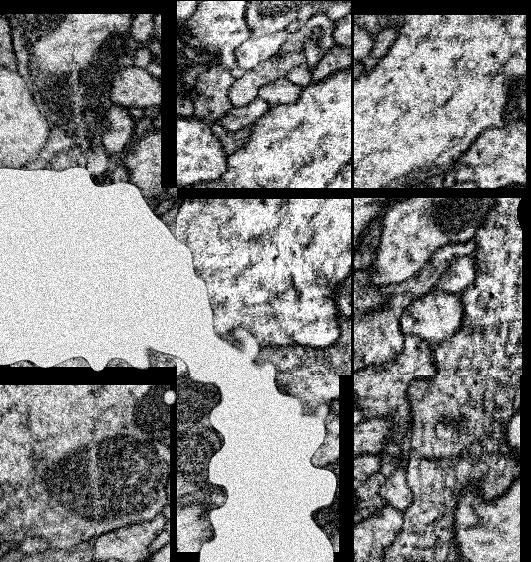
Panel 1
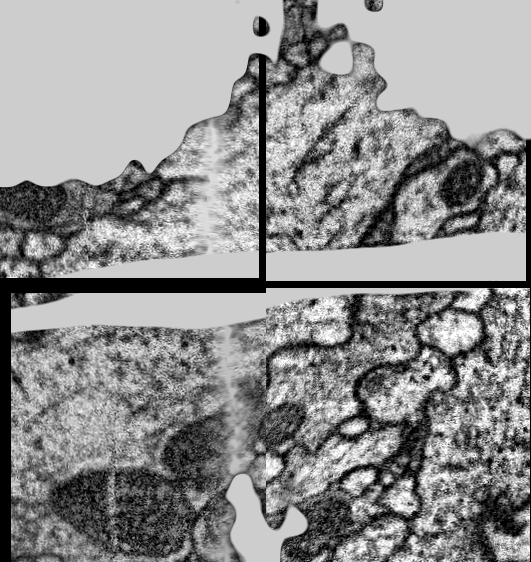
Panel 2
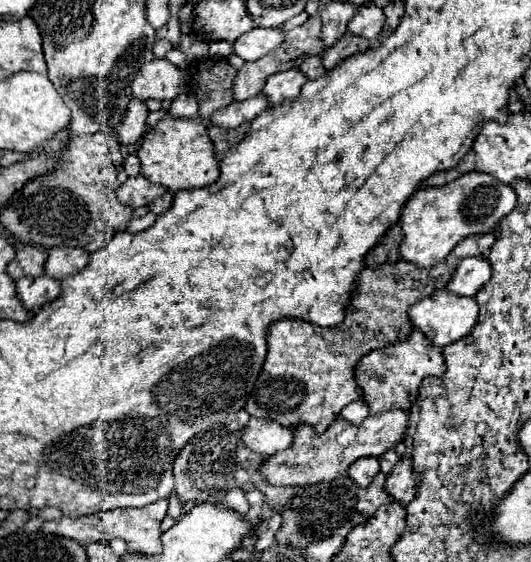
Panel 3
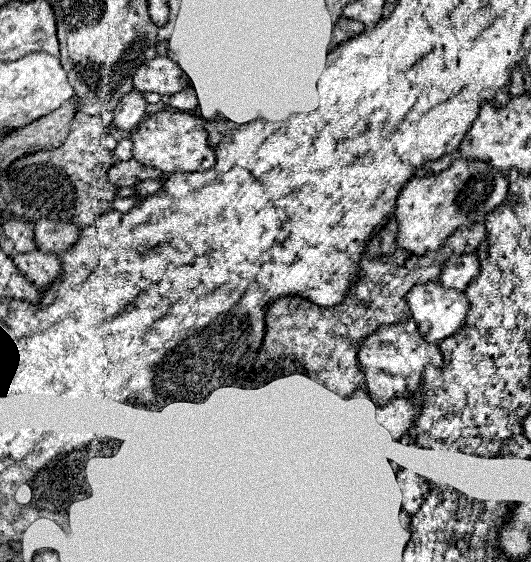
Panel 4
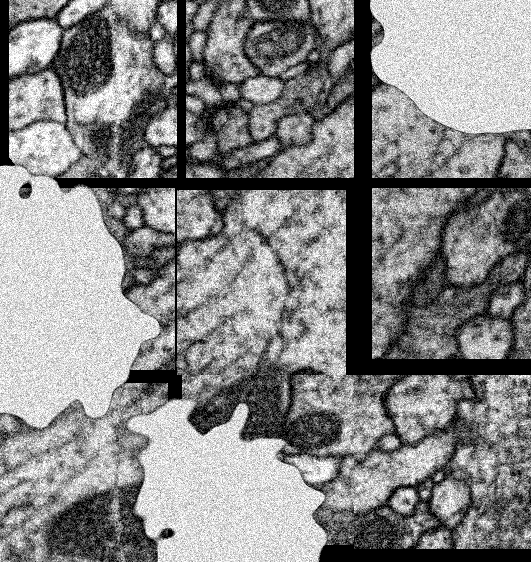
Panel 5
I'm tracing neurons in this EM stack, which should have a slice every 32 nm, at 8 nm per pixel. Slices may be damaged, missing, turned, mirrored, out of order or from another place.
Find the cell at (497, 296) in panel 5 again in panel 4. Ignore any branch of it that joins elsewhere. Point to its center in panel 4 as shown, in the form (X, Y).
(463, 269)

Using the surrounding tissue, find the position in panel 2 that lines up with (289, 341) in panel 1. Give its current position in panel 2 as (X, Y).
(302, 344)

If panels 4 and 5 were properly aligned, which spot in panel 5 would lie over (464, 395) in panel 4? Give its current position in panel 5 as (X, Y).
(498, 428)

